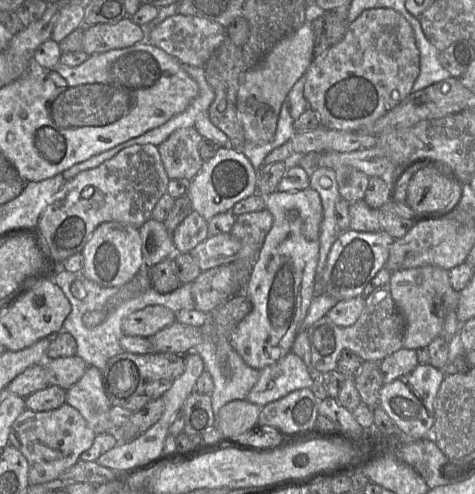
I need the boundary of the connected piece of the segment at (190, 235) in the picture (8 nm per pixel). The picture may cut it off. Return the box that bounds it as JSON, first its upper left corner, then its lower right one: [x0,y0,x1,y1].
[172,211,208,253]

